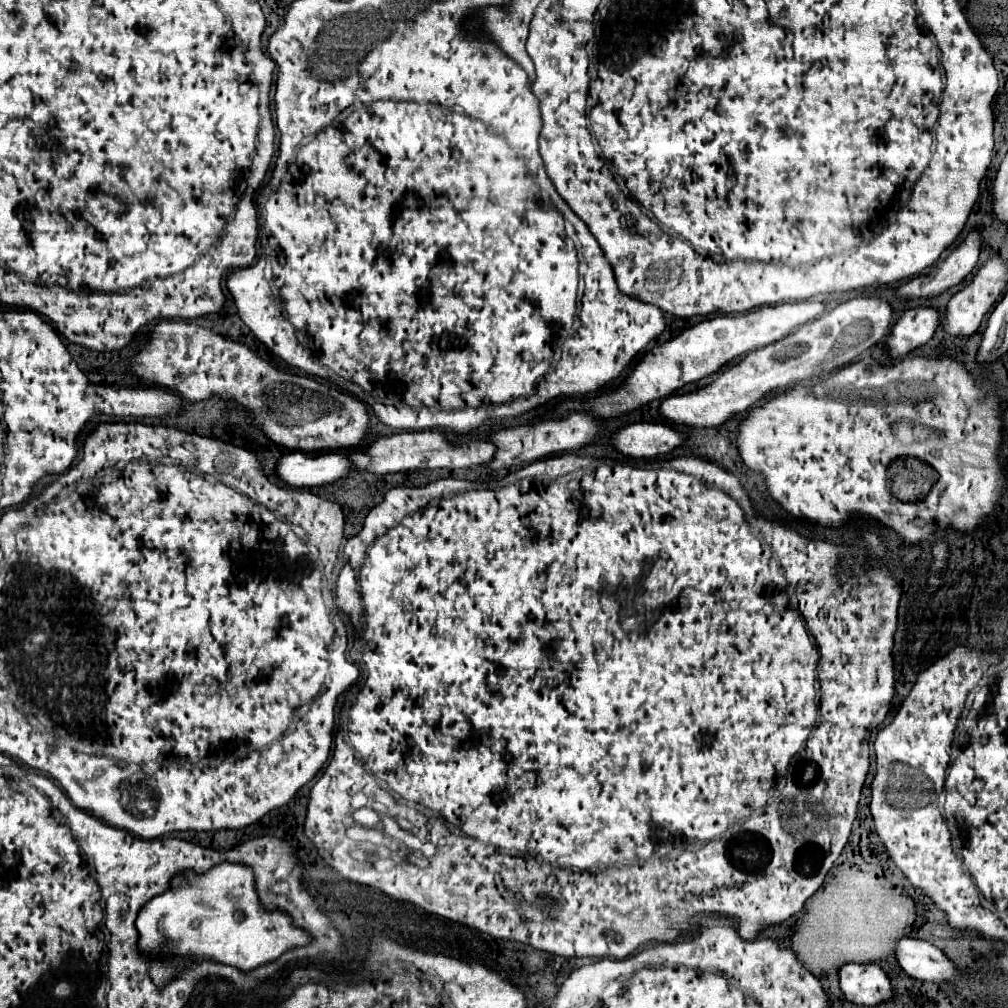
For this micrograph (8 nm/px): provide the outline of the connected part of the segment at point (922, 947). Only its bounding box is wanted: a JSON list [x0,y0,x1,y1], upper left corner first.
[895,936,959,982]

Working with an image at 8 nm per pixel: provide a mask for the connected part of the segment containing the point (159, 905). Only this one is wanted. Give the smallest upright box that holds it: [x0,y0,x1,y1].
[137,862,311,986]

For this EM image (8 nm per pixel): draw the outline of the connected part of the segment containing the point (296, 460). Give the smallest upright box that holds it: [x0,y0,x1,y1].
[277,452,347,488]

